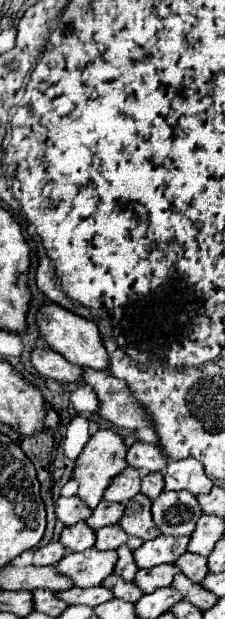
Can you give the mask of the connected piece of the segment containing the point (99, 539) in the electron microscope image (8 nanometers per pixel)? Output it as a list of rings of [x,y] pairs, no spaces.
[[[116,524],[114,526],[106,526],[102,530],[96,530],[96,544],[94,544],[94,548],[98,548],[98,550],[116,550],[122,544],[128,544],[130,550],[136,550],[142,544],[142,540],[140,538],[132,538],[130,534],[126,534]]]

